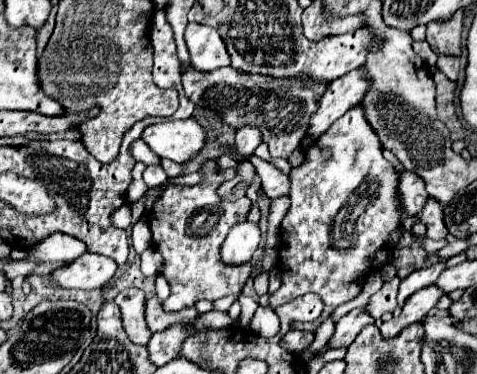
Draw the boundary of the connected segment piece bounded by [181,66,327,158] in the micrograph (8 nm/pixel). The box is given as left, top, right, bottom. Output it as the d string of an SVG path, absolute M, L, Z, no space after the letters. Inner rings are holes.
M193 66L183 72L183 90L185 96L201 106L205 94L205 106L223 116L227 124L233 128L241 128L241 124L257 124L261 128L263 140L269 146L271 156L289 158L295 148L301 146L305 136L305 128L309 124L309 116L317 110L317 100L321 92L325 92L327 84L297 84L297 80L267 80L265 76L251 76L247 72L235 72L231 66L211 72L201 72ZM215 86L215 92L207 92Z

